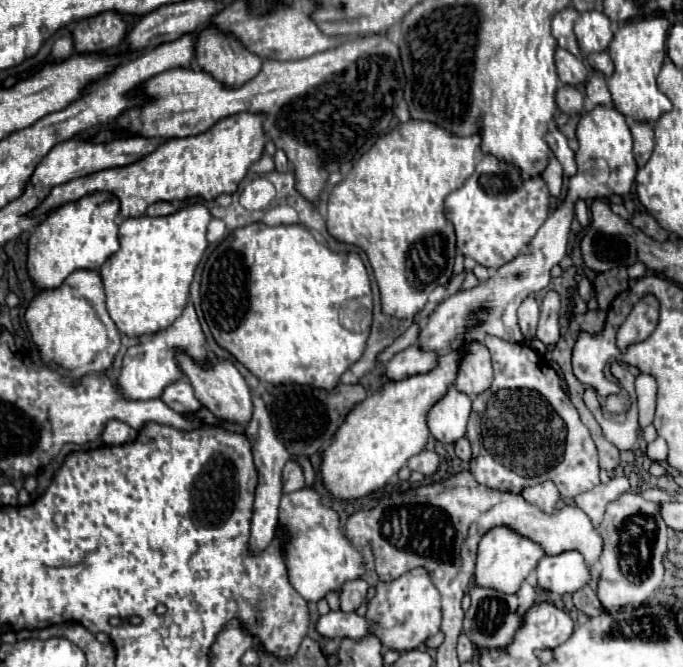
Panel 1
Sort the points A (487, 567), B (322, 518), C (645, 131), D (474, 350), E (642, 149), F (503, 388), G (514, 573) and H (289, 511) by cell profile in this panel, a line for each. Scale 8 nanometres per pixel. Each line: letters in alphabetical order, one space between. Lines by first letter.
A G
B H
C E
D
F

